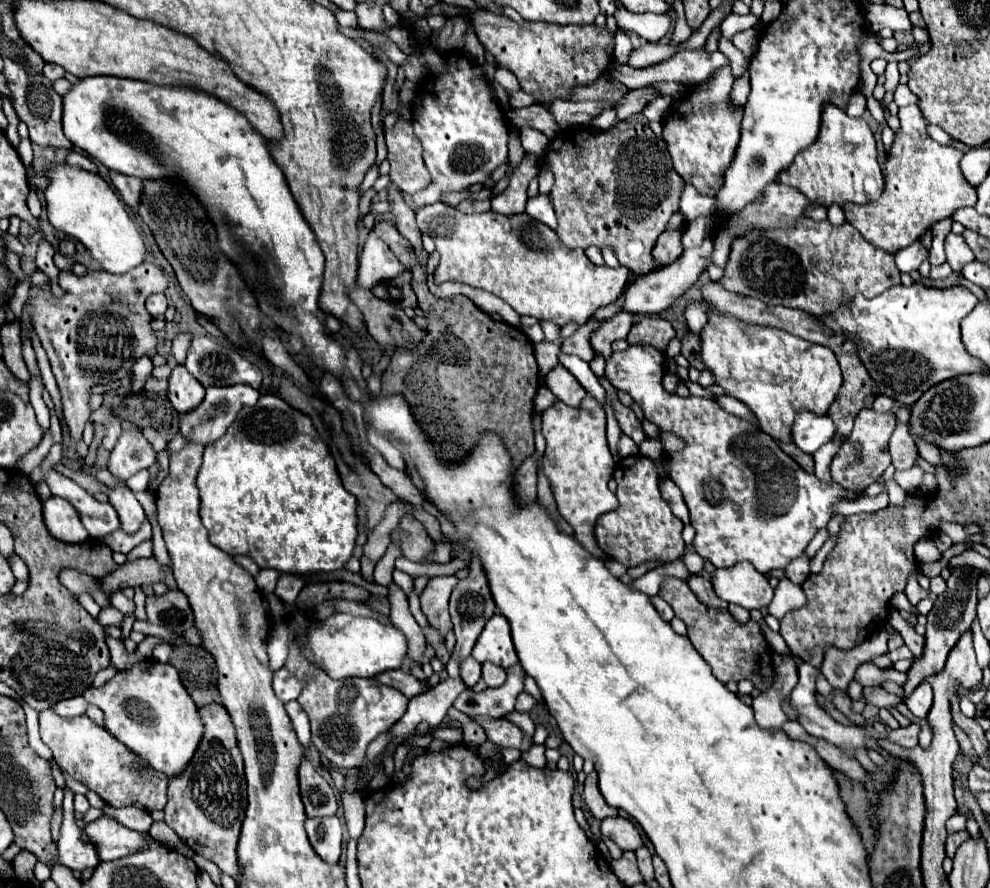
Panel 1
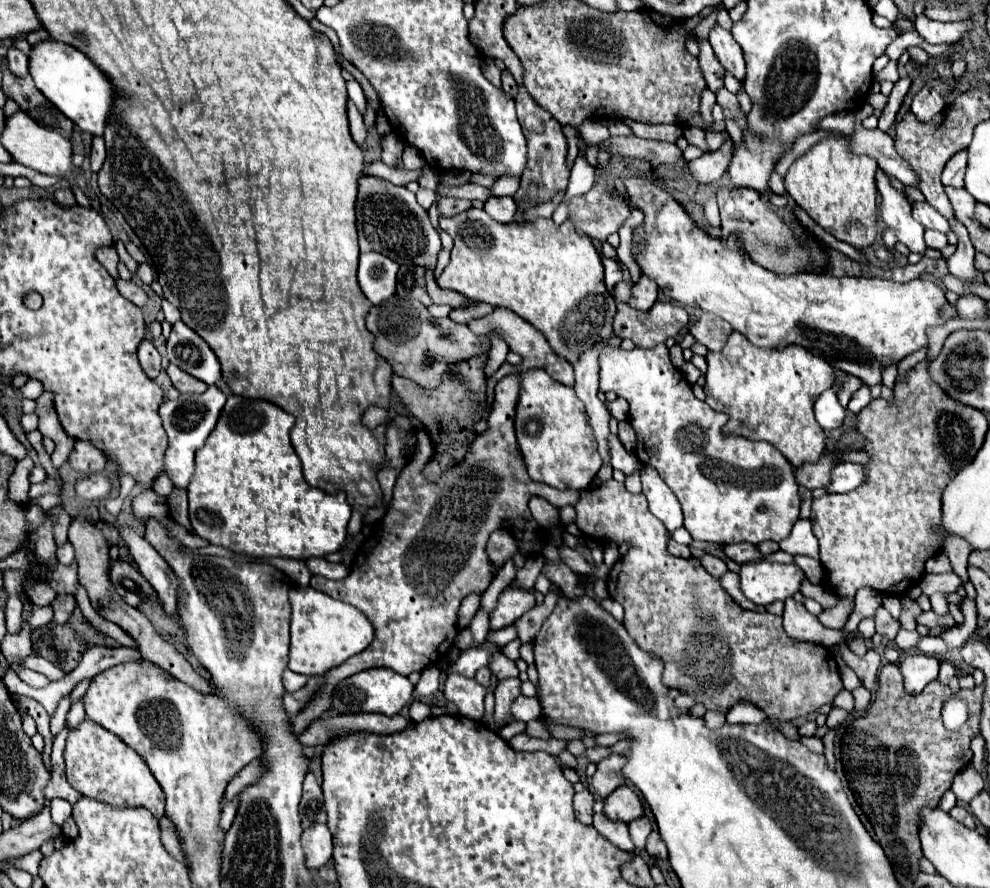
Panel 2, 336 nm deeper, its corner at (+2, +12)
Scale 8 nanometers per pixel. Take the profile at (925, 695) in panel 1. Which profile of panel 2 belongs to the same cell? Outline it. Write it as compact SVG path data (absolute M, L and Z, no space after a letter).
M908 656L900 664L904 676L904 688L908 694L920 694L932 680L936 680L940 662L934 656Z

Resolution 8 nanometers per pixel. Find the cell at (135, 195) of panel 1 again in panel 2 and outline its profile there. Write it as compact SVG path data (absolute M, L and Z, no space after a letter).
M94 138L92 142L92 152L90 152L90 162L92 162L92 170L98 172L104 164L106 158L106 150L104 150L104 140L102 138Z

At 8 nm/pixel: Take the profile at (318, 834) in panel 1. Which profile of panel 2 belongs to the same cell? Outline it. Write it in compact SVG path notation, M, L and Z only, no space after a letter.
M312 824L302 834L306 866L310 870L324 866L332 856L332 834L326 824Z

